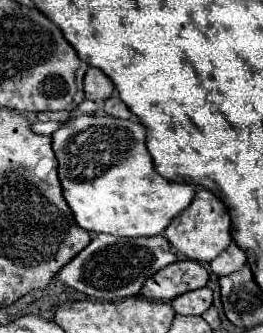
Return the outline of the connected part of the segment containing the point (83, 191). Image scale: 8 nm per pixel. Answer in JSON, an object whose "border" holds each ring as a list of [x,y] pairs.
{"border":[[[72,116],[52,136],[52,150],[58,160],[58,176],[64,188],[64,198],[74,212],[76,224],[92,234],[114,234],[114,236],[156,236],[182,210],[190,206],[196,196],[192,184],[168,182],[154,170],[152,156],[146,148],[146,128],[140,122],[122,120],[114,116]]]}

